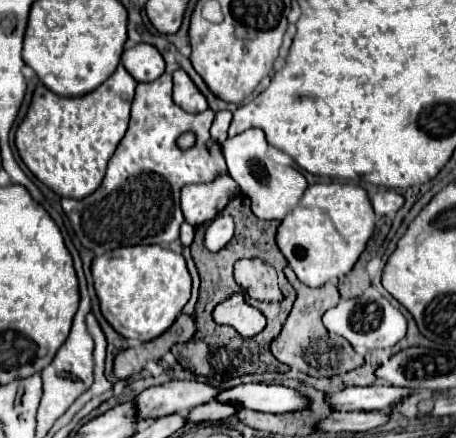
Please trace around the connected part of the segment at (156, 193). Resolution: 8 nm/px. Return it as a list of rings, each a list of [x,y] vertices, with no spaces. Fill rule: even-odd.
[[[162,74],[154,82],[138,84],[128,130],[108,162],[100,188],[82,200],[62,198],[62,210],[82,246],[100,256],[120,246],[166,246],[178,240],[178,230],[184,222],[178,200],[182,186],[188,182],[212,182],[220,172],[226,172],[222,148],[208,132],[212,120],[212,110],[188,114],[174,104],[170,74]],[[182,132],[196,134],[194,148],[180,150],[176,146],[176,138]]]

